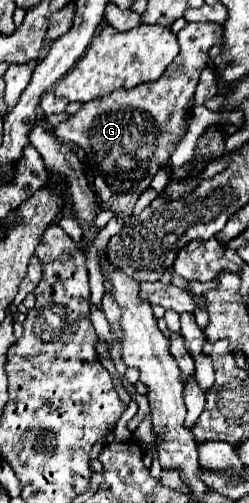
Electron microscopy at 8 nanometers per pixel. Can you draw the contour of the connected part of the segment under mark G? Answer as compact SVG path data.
M185 24L177 34L181 52L163 78L137 86L135 90L115 90L107 98L95 98L95 102L83 104L77 114L53 128L59 140L75 142L85 150L93 162L93 188L99 198L99 208L111 210L117 220L131 216L139 194L147 188L141 184L151 182L187 132L183 106L193 100L207 52L219 42L219 34L219 24Z

